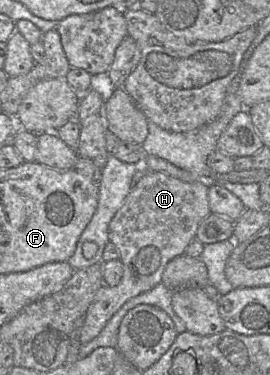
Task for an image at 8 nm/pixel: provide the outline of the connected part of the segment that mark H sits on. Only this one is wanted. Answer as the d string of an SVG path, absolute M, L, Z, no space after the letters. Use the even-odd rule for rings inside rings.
M146 171L137 179L121 208L109 224L109 242L116 245L123 264L123 275L118 285L103 285L96 293L84 319L80 342L85 344L99 335L111 317L130 299L147 292L162 282L167 264L176 256L185 254L191 241L196 237L199 224L211 214L209 188L201 182L184 182L161 172Z

